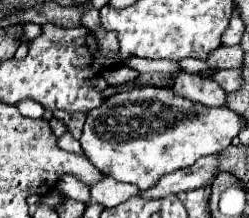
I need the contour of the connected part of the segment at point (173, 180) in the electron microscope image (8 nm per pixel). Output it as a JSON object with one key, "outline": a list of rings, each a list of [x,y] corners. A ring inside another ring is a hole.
{"outline":[[[220,153],[206,155],[206,157],[198,159],[192,167],[186,167],[186,169],[180,169],[180,171],[166,175],[152,189],[144,191],[142,197],[160,199],[160,197],[166,197],[166,195],[178,195],[182,191],[200,189],[208,181],[212,181],[214,175],[218,173],[218,161],[220,161]]]}

